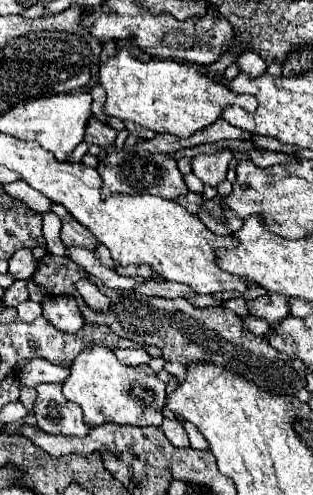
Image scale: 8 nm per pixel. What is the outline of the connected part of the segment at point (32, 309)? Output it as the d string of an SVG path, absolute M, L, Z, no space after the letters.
M26 300L26 302L18 304L16 310L18 310L18 316L20 316L22 320L26 320L26 322L32 322L32 320L36 320L38 316L42 316L42 306L40 306L38 302L32 302L32 300Z

